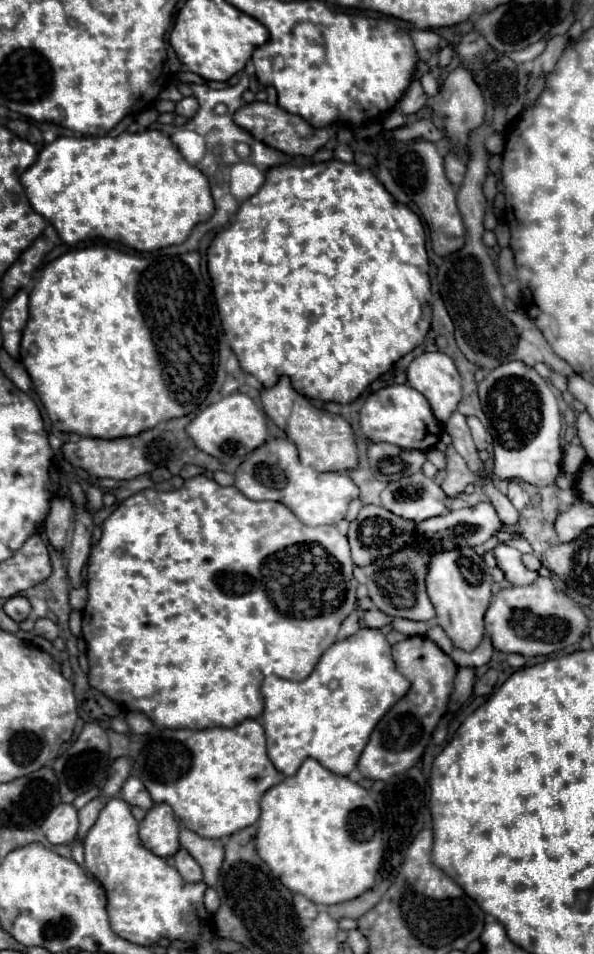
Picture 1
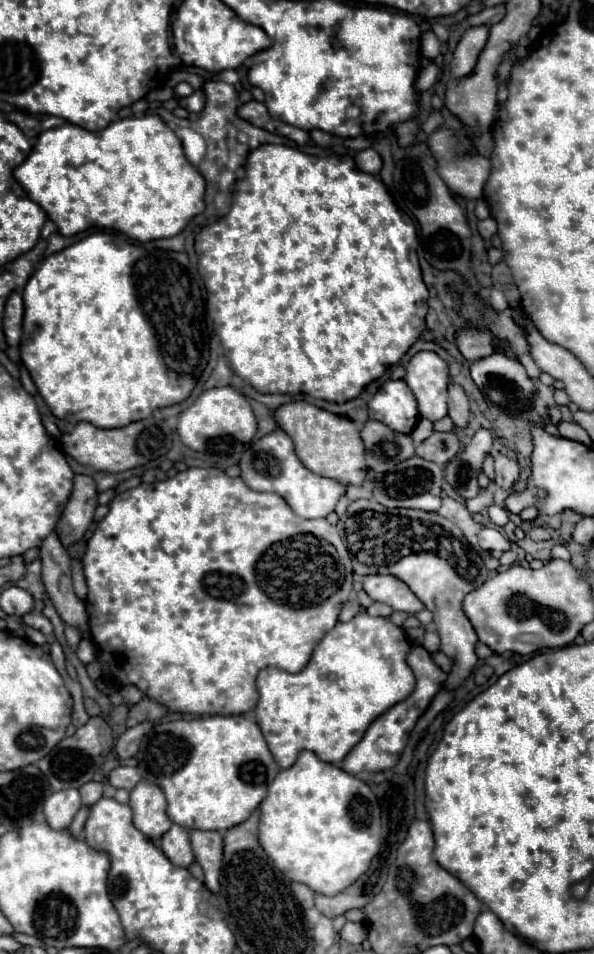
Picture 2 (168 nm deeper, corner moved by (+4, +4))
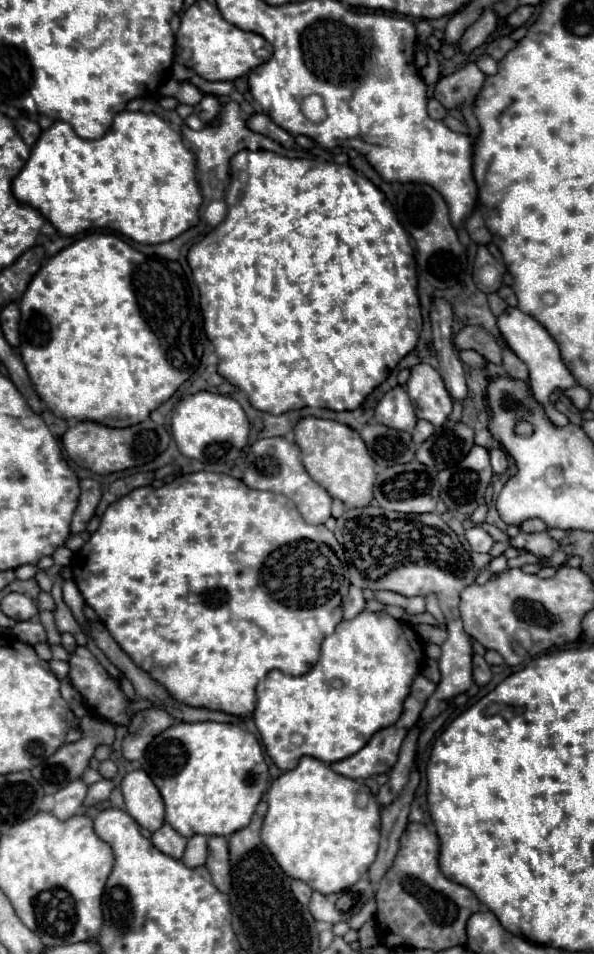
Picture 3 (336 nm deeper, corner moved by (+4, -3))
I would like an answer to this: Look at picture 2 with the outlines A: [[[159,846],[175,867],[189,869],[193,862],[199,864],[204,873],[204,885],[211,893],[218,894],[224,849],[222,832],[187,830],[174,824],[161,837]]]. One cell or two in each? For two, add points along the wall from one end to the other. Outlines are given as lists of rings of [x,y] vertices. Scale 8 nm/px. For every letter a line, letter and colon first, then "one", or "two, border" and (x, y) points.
A: two, border (188, 830), (187, 834), (193, 858), (196, 861)

